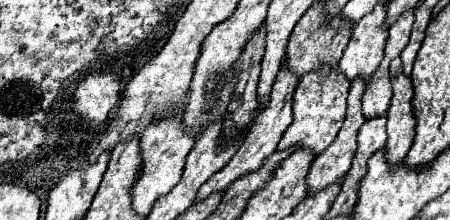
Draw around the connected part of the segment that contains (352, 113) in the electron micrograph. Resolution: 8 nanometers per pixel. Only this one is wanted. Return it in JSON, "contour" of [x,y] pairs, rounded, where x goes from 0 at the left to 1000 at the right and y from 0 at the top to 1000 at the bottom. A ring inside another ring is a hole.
{"contour":[[[802,359],[780,377],[776,441],[771,441],[771,532],[762,550],[749,632],[713,705],[696,723],[691,768],[678,805],[682,877],[722,859],[727,841],[744,832],[753,805],[762,805],[776,777],[793,668],[793,595],[811,559],[811,532],[802,514],[807,414],[811,414],[811,377]]]}

